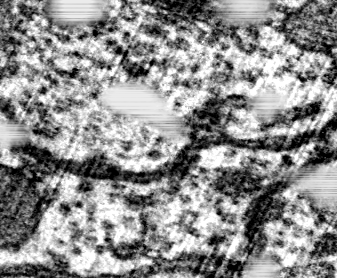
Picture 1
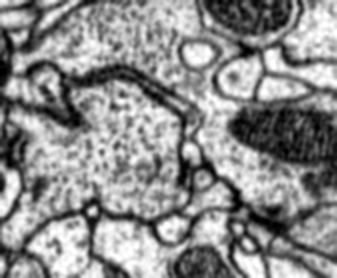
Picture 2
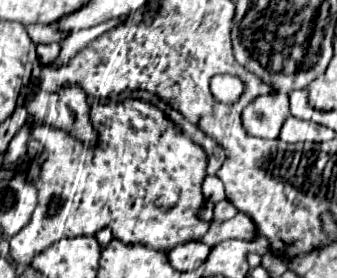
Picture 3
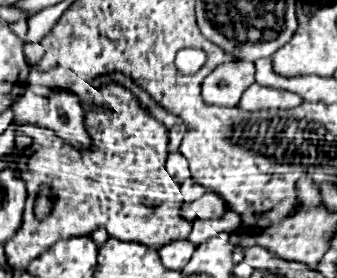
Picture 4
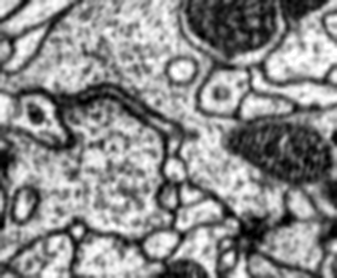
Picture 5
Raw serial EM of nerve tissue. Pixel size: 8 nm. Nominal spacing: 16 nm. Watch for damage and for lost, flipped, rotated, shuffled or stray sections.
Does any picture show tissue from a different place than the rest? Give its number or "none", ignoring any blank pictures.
1

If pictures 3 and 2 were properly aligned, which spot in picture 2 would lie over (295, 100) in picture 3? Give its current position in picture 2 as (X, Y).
(269, 57)

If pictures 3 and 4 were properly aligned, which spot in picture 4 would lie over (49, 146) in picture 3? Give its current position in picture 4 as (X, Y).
(37, 140)

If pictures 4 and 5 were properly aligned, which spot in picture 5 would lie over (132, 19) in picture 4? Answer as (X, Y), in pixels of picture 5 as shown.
(117, 36)

